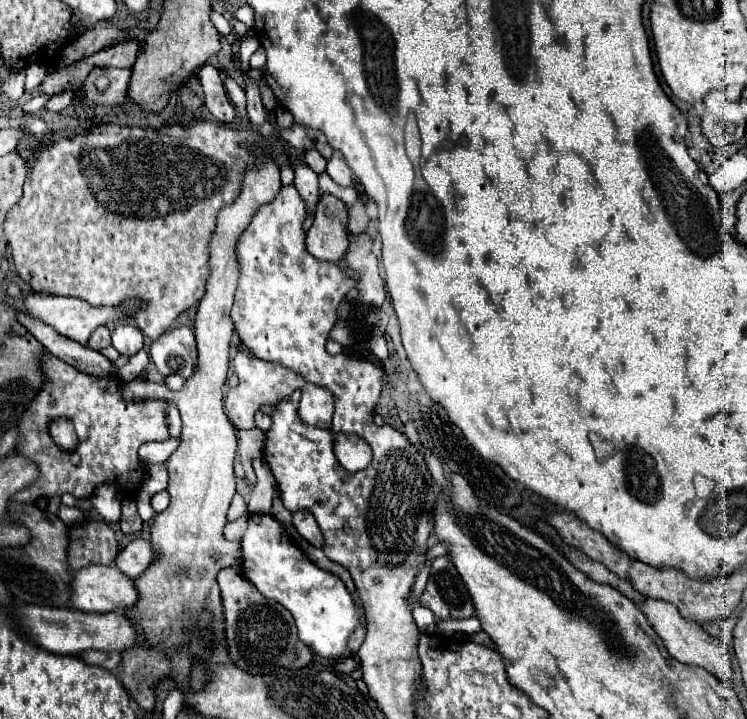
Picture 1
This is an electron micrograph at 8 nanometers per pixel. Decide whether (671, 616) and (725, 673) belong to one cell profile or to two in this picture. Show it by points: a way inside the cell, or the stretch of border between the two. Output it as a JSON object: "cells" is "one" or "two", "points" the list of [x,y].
{"cells":"one","points":[[700,645]]}

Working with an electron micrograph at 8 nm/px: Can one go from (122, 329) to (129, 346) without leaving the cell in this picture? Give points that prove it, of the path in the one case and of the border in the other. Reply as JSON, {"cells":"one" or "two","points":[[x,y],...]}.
{"cells":"one","points":[[128,336]]}

